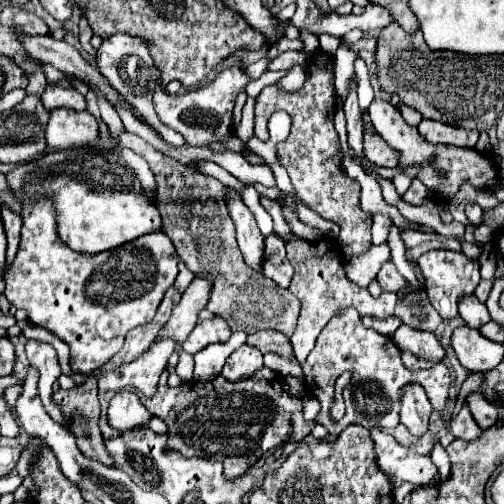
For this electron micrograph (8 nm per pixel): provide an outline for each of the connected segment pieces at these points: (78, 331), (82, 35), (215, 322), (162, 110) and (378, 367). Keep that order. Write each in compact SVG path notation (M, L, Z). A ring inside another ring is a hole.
M33 200L23 208L23 228L21 228L21 244L17 258L5 272L5 298L15 306L23 308L29 314L29 320L35 326L47 328L59 340L71 346L71 372L73 374L89 374L95 368L101 368L109 362L123 346L125 334L141 324L153 320L159 302L167 288L173 286L179 274L179 256L175 252L173 242L167 234L143 234L143 238L135 238L135 242L127 242L119 246L119 250L107 250L103 254L81 254L65 246L57 236L55 210L51 202Z
M83 10L83 14L81 14L81 22L79 22L79 40L81 40L83 50L85 50L87 54L95 56L95 48L91 46L91 36L93 36L93 30L91 30L91 26L89 26L87 18L85 18L85 10Z
M215 316L211 320L199 320L195 330L181 344L181 350L191 354L191 356L195 356L205 346L215 344L215 342L225 342L229 336L231 336L231 328L229 328L229 324L223 318Z
M227 68L217 74L217 78L197 90L187 92L187 96L169 96L161 86L157 86L153 104L159 120L179 132L189 146L209 146L213 142L223 142L233 132L233 106L241 90L247 86L247 74L239 68Z
M351 308L339 310L339 314L335 314L335 318L331 318L331 322L323 328L313 352L307 356L307 362L303 364L303 378L305 378L307 394L315 396L321 404L319 416L315 420L317 424L325 426L327 438L339 436L339 432L343 432L347 424L361 424L367 430L395 428L399 424L399 394L403 394L401 388L407 386L407 382L417 382L419 386L423 386L429 402L439 412L439 416L447 420L447 428L455 438L475 440L483 432L473 420L469 410L461 410L461 414L445 412L445 406L449 402L451 376L443 362L435 364L429 370L419 370L419 372L407 370L401 362L401 350L395 346L395 342L391 342L389 336L383 336L371 328L365 328L361 324L359 312ZM343 372L351 372L351 382L343 390L347 412L341 422L331 422L327 416L327 408L334 399L335 382Z

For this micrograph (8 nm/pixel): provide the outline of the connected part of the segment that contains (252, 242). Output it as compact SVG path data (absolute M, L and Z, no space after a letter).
M229 190L227 204L229 204L231 218L235 222L235 228L237 228L237 242L239 242L239 250L243 254L243 260L249 268L261 272L265 236L259 232L251 210L243 204L243 200L237 192Z

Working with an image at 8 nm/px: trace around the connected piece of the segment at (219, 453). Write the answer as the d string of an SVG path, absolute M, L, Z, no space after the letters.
M261 368L253 378L241 380L241 382L229 382L229 380L211 380L211 382L185 382L181 390L167 386L167 372L159 378L159 390L151 398L141 398L145 408L161 418L167 424L167 450L179 452L183 456L201 456L201 458L215 458L217 462L223 462L225 476L235 478L241 476L245 470L249 470L265 452L275 450L281 442L291 440L299 442L303 440L315 426L315 422L305 422L301 414L301 400L291 398L283 390L283 378L275 374L269 368Z

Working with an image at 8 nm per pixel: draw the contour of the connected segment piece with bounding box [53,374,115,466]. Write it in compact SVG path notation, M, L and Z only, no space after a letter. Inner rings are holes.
M95 374L83 386L75 386L73 390L59 390L53 394L55 402L67 418L71 418L71 434L75 434L79 442L79 450L87 454L87 458L95 458L105 466L115 466L113 458L107 454L103 446L103 436L99 432L99 400L97 400L97 378Z

